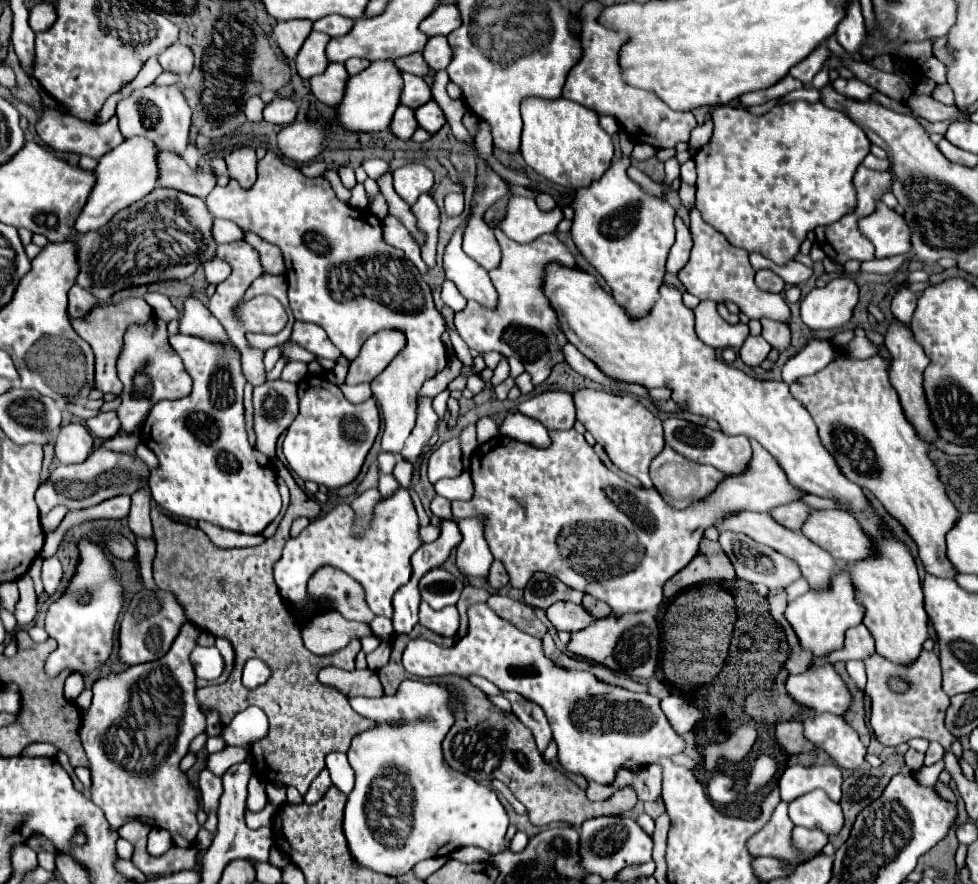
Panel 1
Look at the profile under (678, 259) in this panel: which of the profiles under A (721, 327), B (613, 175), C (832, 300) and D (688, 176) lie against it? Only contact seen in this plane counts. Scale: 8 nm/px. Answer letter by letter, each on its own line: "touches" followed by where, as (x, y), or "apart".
A: apart
B: touches (672, 243)
C: apart
D: apart

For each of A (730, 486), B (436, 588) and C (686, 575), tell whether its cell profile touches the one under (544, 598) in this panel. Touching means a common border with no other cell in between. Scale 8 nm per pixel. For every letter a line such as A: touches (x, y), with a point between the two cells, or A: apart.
A: touches (555, 577)
B: apart
C: apart

